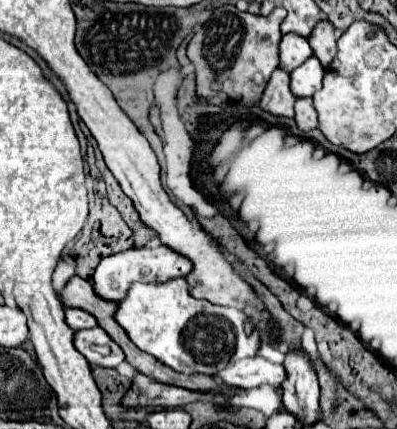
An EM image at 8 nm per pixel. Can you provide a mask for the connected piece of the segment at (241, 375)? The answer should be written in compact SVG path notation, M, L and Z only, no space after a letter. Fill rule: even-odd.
M254 356L230 364L224 370L218 370L216 378L220 378L224 384L232 388L242 388L242 390L258 388L262 384L280 386L284 382L284 366L278 366L262 356Z

